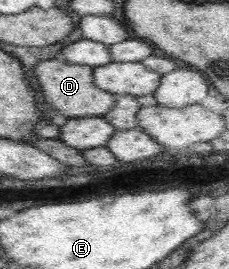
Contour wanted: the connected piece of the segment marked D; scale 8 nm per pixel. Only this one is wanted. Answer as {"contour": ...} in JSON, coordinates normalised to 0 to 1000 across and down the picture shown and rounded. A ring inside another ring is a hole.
{"contour":[[[249,219],[183,223],[153,260],[153,290],[183,327],[183,353],[231,416],[319,435],[445,435],[502,394],[515,349],[467,342],[410,309],[410,249],[314,230],[258,230]]]}

